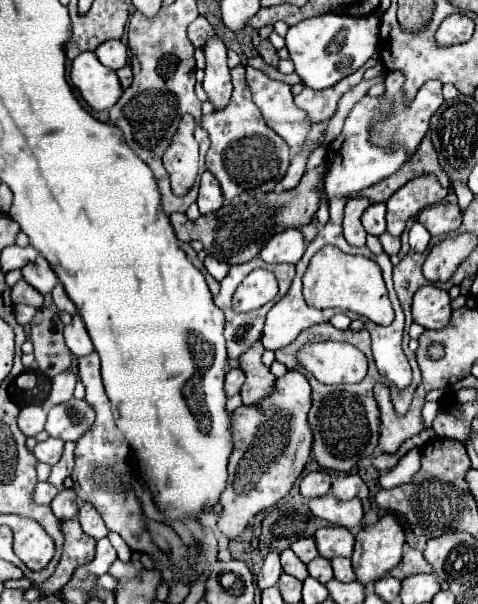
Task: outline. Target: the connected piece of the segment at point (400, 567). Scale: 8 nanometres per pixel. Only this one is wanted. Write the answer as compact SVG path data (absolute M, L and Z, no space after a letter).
M409 548L409 550L403 554L401 562L399 562L389 574L391 574L393 578L403 580L403 578L407 578L407 576L411 576L411 574L419 574L419 572L433 574L435 570L433 570L433 566L423 558L423 554L421 554L419 550Z

